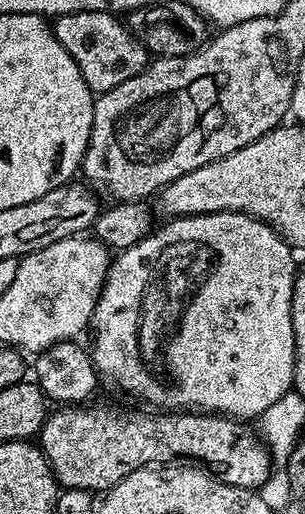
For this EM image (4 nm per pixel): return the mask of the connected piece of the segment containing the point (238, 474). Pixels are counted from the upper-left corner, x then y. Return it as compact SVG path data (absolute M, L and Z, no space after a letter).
M94 404L89 406L62 406L57 410L59 412L51 411L47 415L46 422L42 427L40 433L40 447L42 453L46 456L47 462L50 463L50 469L54 471L54 476L58 479L59 485L62 488L75 488L76 490L84 490L91 494L105 494L110 491L112 486L116 486L116 482L120 482L124 478L128 478L128 474L132 474L132 470L137 468L146 468L150 464L169 464L171 462L201 462L207 469L213 471L214 475L225 484L232 486L240 486L241 488L252 488L255 490L261 489L264 482L270 480L272 471L272 457L270 449L266 447L265 443L260 439L259 433L254 432L249 423L227 418L221 414L199 414L194 410L182 410L177 414L158 414L153 420L150 416L145 416L142 412L121 412L118 408L109 408L106 404Z

